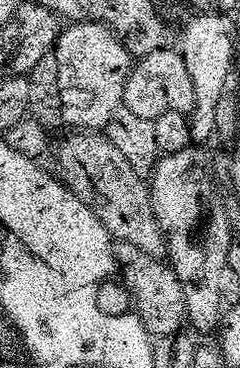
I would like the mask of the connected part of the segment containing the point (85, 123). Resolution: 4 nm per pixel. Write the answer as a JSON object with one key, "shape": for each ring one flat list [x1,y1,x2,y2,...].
{"shape":[[77,20,72,24,66,25,58,34,55,44,47,52,47,56,43,56,43,60,39,60,39,64,31,71,29,83,31,84,31,103,34,107,38,106,41,110,46,110,53,118,58,118,61,122,66,122,69,128,101,128,105,125,104,122,116,112,117,106,122,105,125,97,125,81,131,69,131,55,128,47,125,46,124,41,118,38,116,31,111,26,105,25,103,22,94,22,92,20]]}

